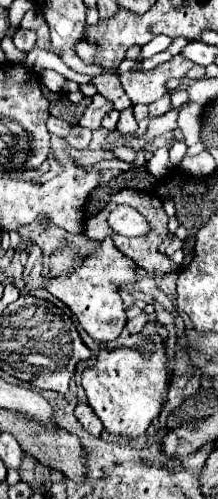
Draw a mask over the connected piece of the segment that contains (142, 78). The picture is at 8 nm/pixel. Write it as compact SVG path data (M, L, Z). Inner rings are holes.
M173 57L169 63L163 63L159 67L155 67L153 71L145 71L145 73L123 73L119 75L127 97L137 105L137 103L153 103L157 99L161 99L167 93L167 81L177 77L185 77L185 73L193 67L191 61L183 59L183 57Z

